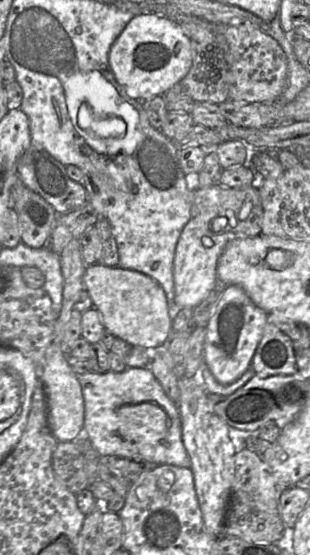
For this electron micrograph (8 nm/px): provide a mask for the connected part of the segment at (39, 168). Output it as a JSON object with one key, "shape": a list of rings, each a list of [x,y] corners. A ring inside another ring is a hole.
{"shape":[[[31,144],[24,151],[17,163],[17,173],[24,186],[40,195],[55,209],[57,214],[75,211],[87,203],[87,192],[84,186],[71,180],[66,173],[65,166],[40,145]]]}

